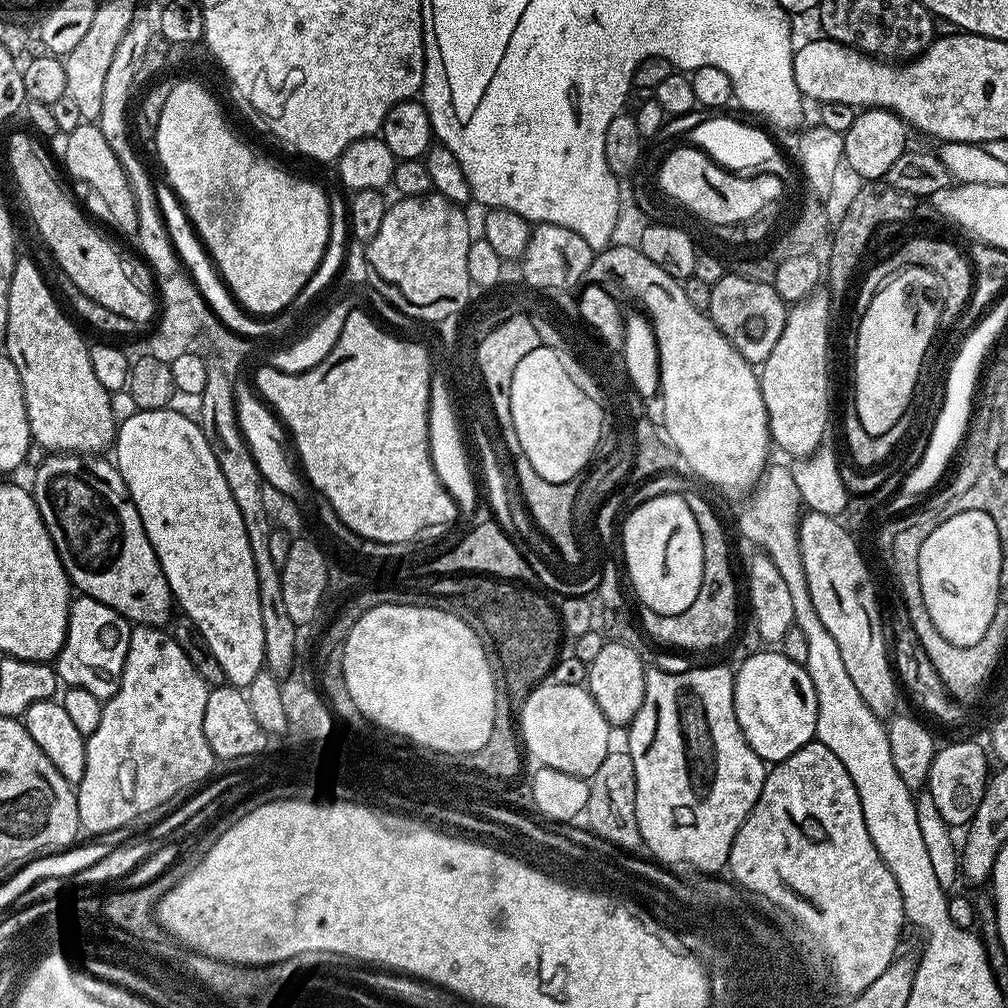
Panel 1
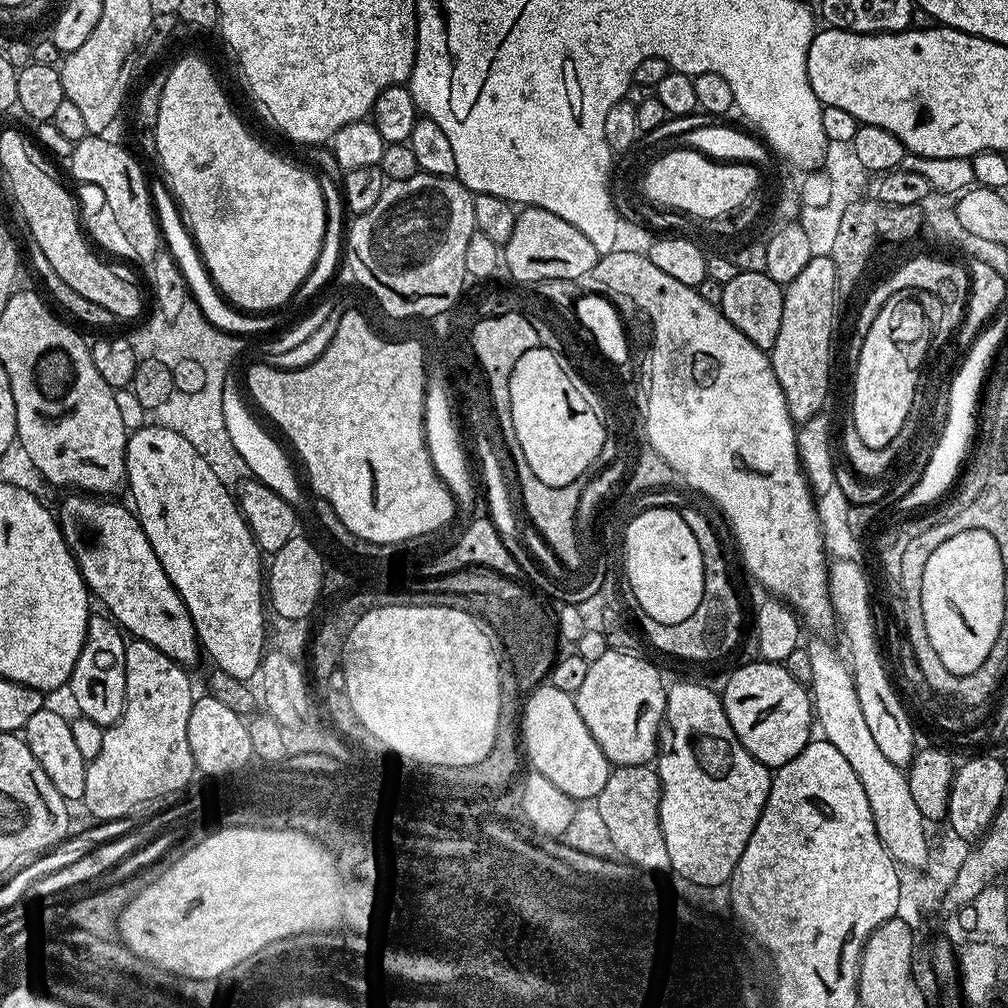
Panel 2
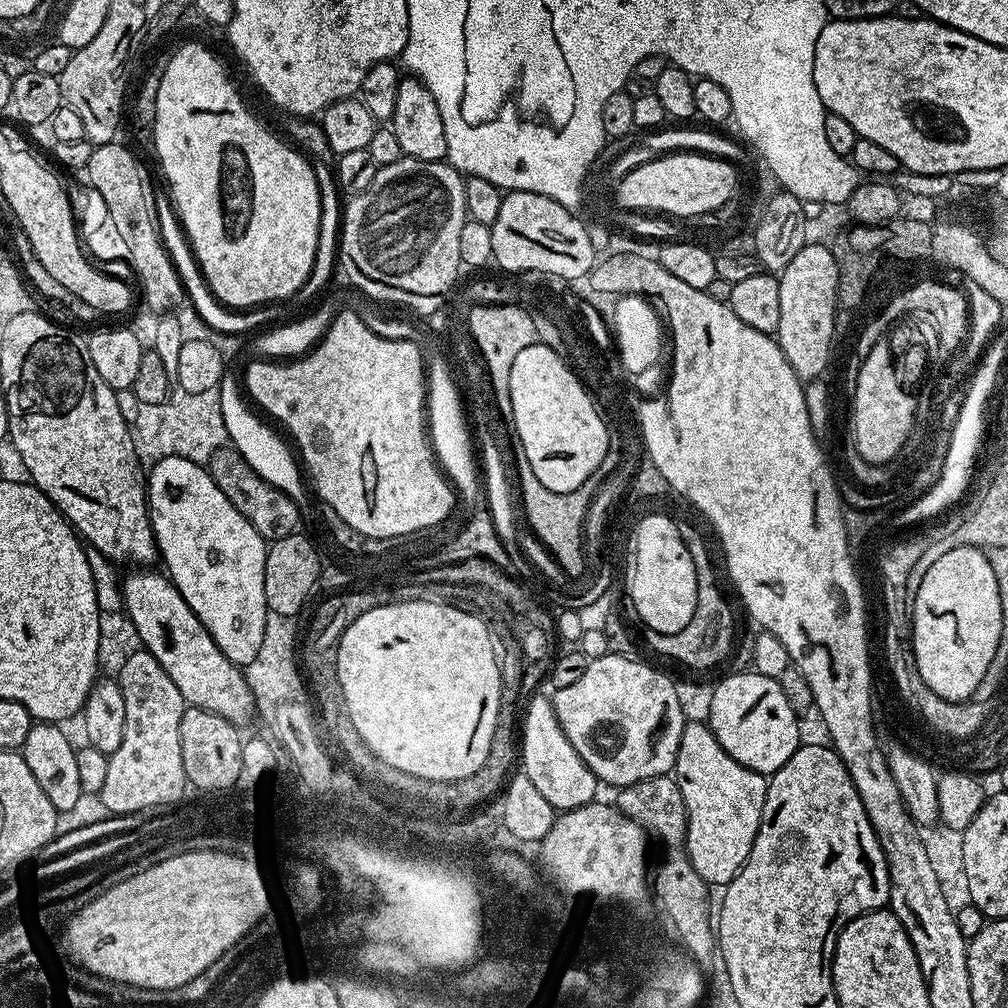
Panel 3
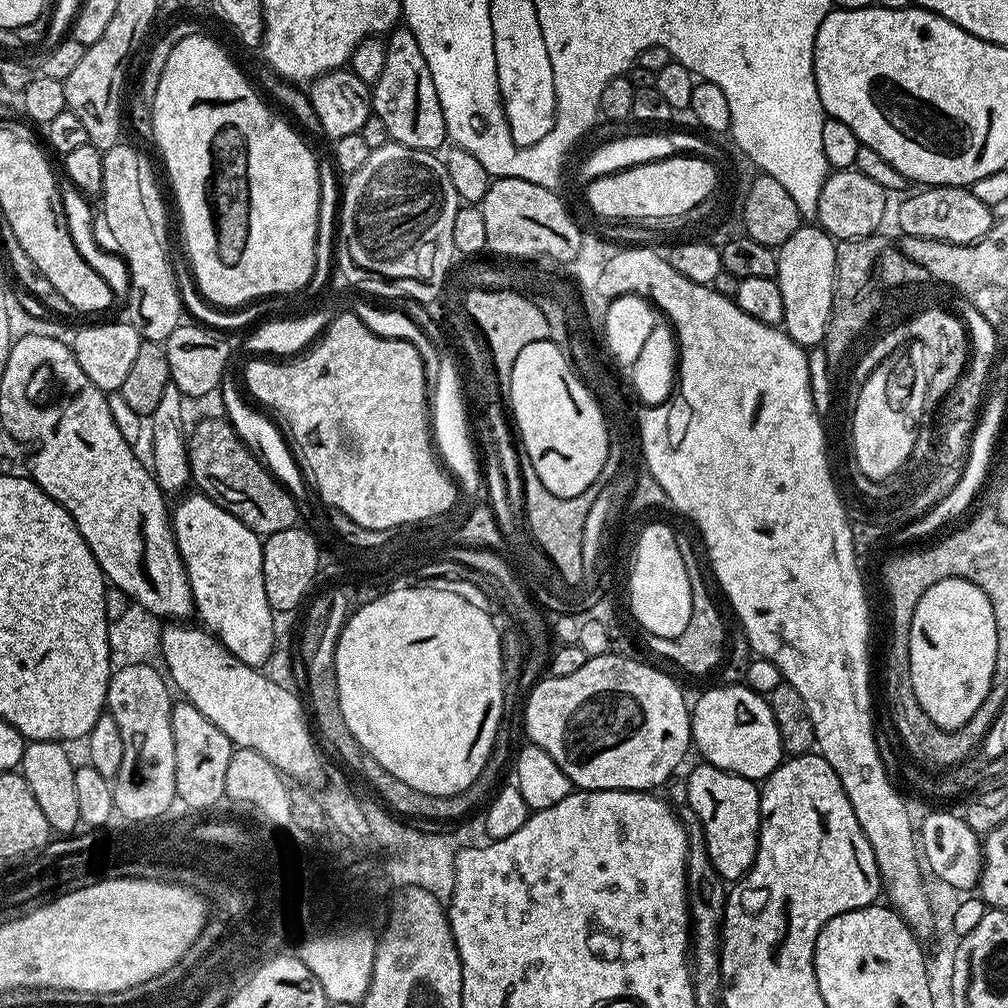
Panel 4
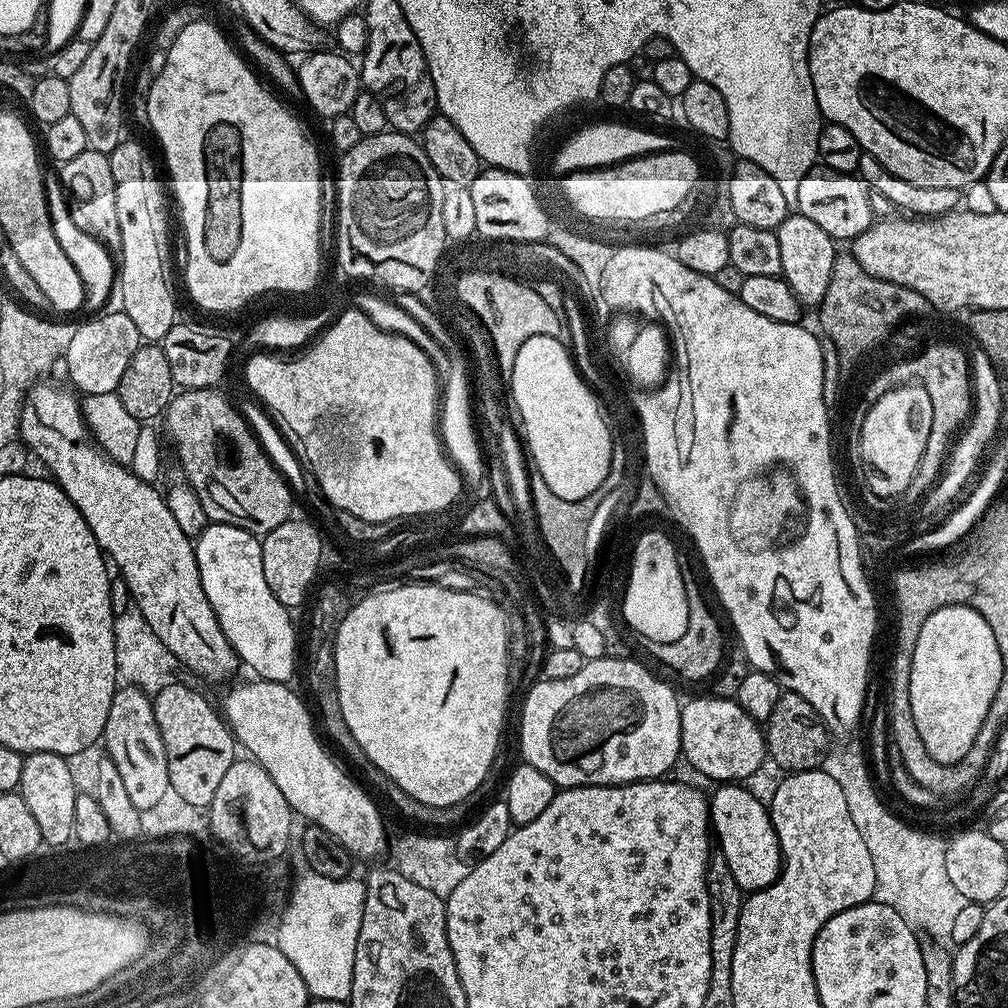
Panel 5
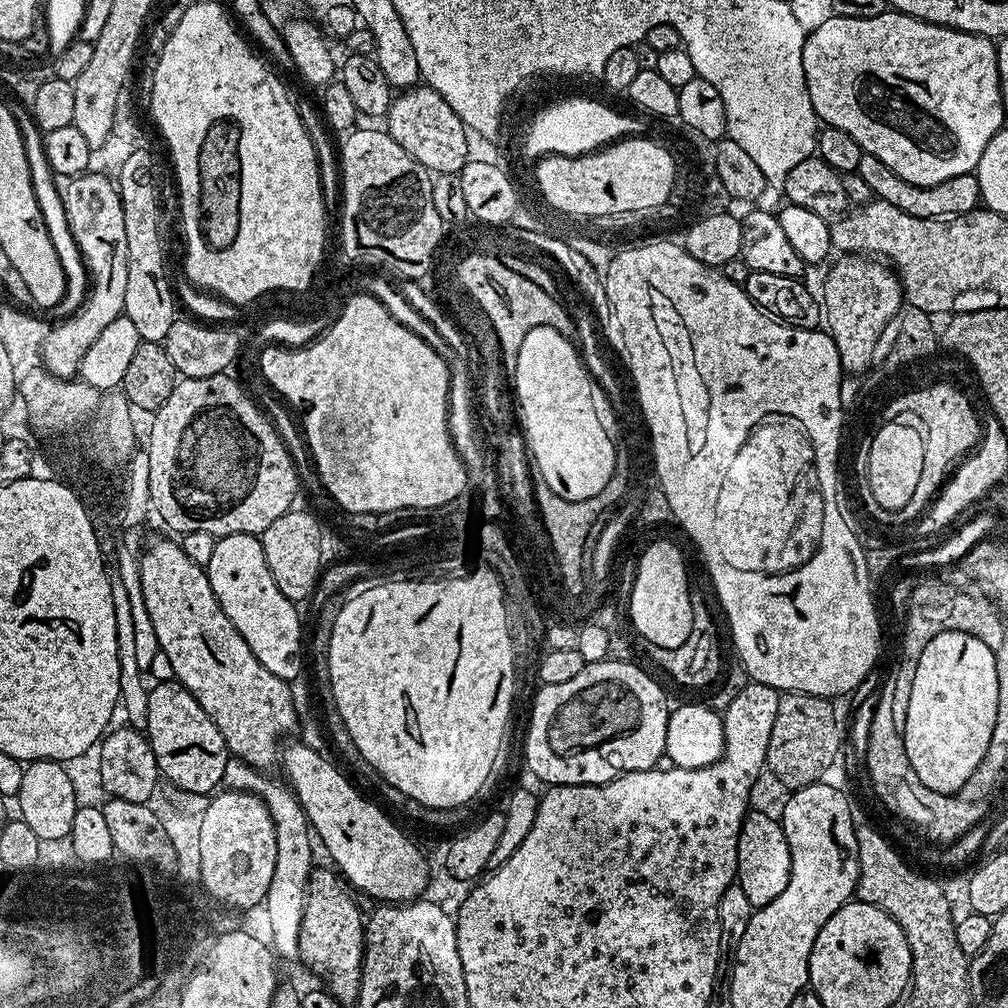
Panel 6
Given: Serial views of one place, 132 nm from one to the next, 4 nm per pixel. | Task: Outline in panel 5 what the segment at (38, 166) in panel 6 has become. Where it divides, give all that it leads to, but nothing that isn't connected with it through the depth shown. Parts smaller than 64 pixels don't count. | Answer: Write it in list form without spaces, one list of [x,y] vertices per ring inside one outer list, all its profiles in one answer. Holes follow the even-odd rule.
[[[45,171],[44,193],[50,210],[50,222],[54,226],[55,236],[58,238],[58,246],[62,246],[66,258],[70,258],[70,262],[74,262],[74,270],[78,270],[78,278],[82,278],[84,308],[87,311],[90,310],[89,313],[99,313],[105,307],[103,304],[111,296],[113,299],[114,285],[118,280],[118,268],[114,263],[113,253],[109,252],[106,246],[102,246],[102,242],[98,242],[98,238],[86,234],[86,230],[82,230],[74,222],[74,218],[70,216],[70,206],[67,196],[64,195],[64,187],[60,185],[59,175],[55,171]]]

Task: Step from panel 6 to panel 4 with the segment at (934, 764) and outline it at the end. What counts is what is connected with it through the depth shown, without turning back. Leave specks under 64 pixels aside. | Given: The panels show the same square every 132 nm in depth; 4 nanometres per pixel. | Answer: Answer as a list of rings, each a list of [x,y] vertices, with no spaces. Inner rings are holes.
[[[955,576],[954,578],[946,578],[942,582],[934,582],[934,586],[930,586],[930,590],[926,590],[926,594],[922,594],[922,598],[918,598],[918,606],[914,610],[914,618],[910,622],[910,644],[909,644],[909,670],[910,682],[914,686],[914,698],[918,700],[918,704],[922,706],[922,710],[929,715],[930,722],[936,724],[945,732],[954,731],[968,722],[974,717],[974,712],[978,710],[978,706],[982,706],[982,702],[986,698],[986,694],[992,685],[994,678],[995,660],[998,658],[998,630],[994,626],[994,610],[990,606],[990,598],[986,598],[986,594],[969,580],[963,580]]]

